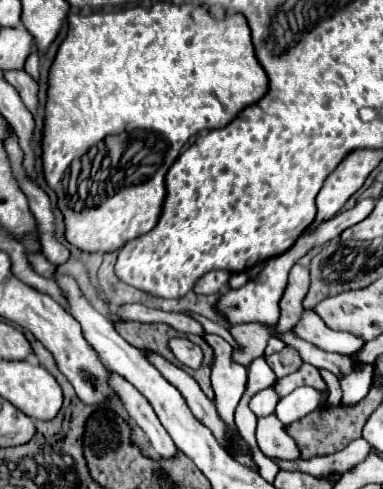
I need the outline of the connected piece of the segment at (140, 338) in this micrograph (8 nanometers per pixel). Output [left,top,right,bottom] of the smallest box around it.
[116,321,182,365]

